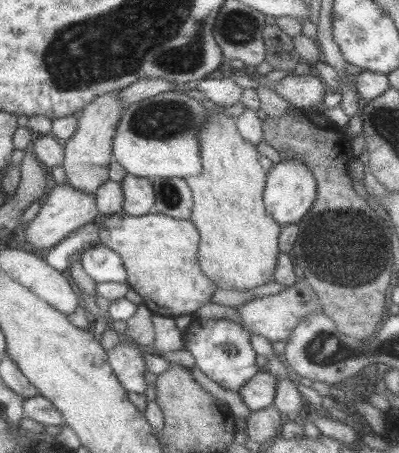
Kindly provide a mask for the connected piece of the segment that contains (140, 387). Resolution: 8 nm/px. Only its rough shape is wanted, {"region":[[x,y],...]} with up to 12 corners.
{"region":[[123,342],[107,351],[114,375],[130,392],[144,394],[143,351]]}

